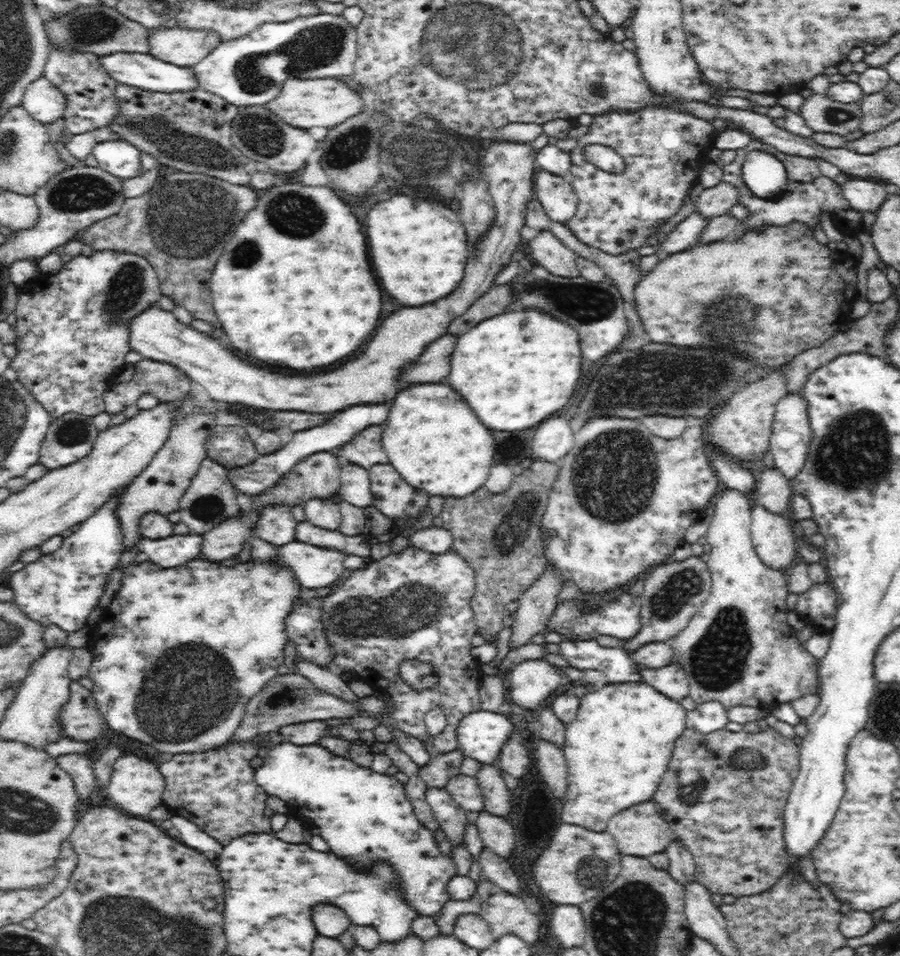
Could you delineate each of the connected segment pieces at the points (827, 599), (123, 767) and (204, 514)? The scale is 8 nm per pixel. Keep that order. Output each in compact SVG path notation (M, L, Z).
M830 582L813 583L810 590L799 594L794 610L810 623L813 632L831 632L836 624L836 591Z
M126 754L118 758L114 762L110 784L105 792L106 797L113 806L128 812L132 817L148 816L154 808L163 804L166 782L158 769L154 762L141 755Z
M207 456L200 462L196 476L178 502L181 522L188 526L192 533L203 535L217 524L242 514L236 498L238 493L228 479L228 469Z

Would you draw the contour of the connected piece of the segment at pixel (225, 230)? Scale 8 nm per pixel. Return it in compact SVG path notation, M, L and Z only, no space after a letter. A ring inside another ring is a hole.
M167 170L161 173L158 180L156 180L156 182L147 192L138 197L124 199L124 204L122 204L120 212L117 212L108 218L104 218L104 220L100 220L99 222L94 222L92 226L88 227L84 234L82 234L81 242L86 245L90 245L94 251L113 251L128 255L134 254L148 260L148 263L152 265L157 273L161 294L164 296L169 296L176 305L180 305L180 308L187 309L194 319L209 322L209 324L215 328L214 334L216 334L216 332L220 332L220 334L224 336L225 333L222 332L222 328L220 328L220 321L218 322L218 320L216 320L216 316L214 316L212 295L209 294L209 280L212 277L213 267L216 265L217 260L220 259L228 240L234 236L236 227L240 224L241 220L244 220L247 212L256 206L259 195L260 193L257 190L252 189L249 185L242 186L230 184L224 180L220 180L202 173L189 173L182 171L173 172Z

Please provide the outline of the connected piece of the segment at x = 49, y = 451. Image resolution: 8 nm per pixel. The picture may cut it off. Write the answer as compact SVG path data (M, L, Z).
M67 412L52 418L39 450L39 463L49 470L74 464L91 451L90 443L99 432L89 416Z

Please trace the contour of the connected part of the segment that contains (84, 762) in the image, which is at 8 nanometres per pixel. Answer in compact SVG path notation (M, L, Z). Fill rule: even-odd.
M66 754L56 758L58 767L65 770L76 787L78 799L84 801L96 790L97 781L93 771L93 762L86 755Z

